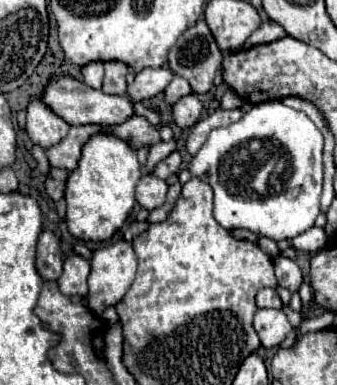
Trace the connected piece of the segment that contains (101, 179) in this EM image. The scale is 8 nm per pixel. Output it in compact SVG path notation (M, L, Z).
M93 135L83 145L83 155L71 177L67 179L67 227L81 241L109 241L129 219L135 207L135 185L141 179L137 151L127 141L113 135Z

